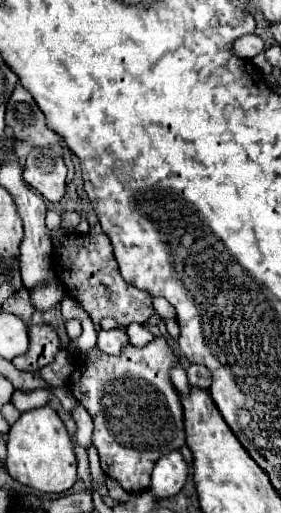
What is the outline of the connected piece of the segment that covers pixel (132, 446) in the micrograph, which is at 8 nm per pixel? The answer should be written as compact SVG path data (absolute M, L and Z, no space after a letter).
M156 337L142 349L124 347L118 357L92 349L82 357L82 369L76 369L70 379L74 397L94 419L92 443L98 449L102 471L132 495L150 487L152 467L164 453L184 445L182 401L170 379L176 363L166 339Z

